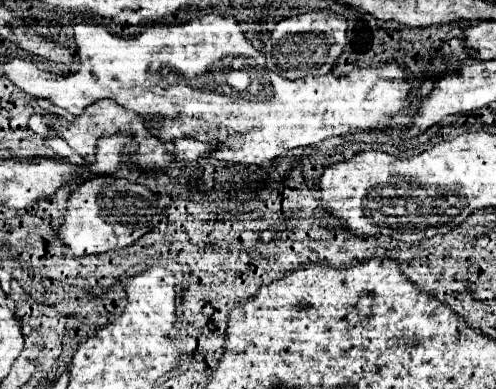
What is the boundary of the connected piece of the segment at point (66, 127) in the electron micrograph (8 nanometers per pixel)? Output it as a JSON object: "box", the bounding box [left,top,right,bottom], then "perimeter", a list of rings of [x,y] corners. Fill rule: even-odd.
{"box":[42,100,142,156],"perimeter":[[[98,100],[94,104],[90,104],[80,116],[76,116],[76,120],[68,122],[66,118],[60,118],[60,116],[54,116],[54,114],[42,114],[48,122],[48,130],[52,136],[58,136],[58,138],[64,138],[80,156],[92,156],[96,152],[96,140],[106,132],[106,134],[114,134],[118,130],[126,130],[130,132],[132,136],[138,136],[142,132],[142,122],[128,122],[124,124],[120,114],[126,114],[122,106],[118,106],[114,100]]]}

